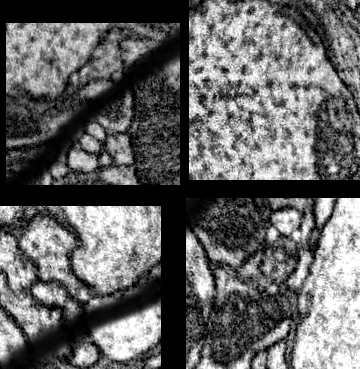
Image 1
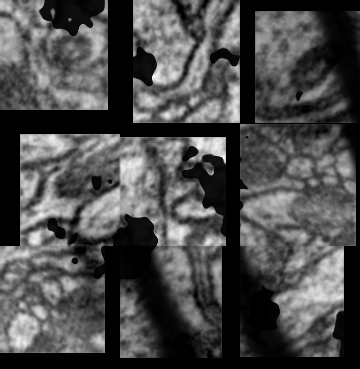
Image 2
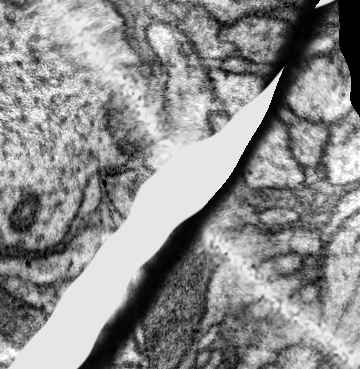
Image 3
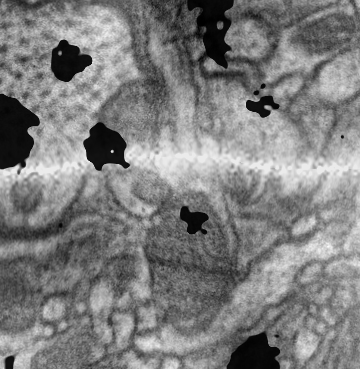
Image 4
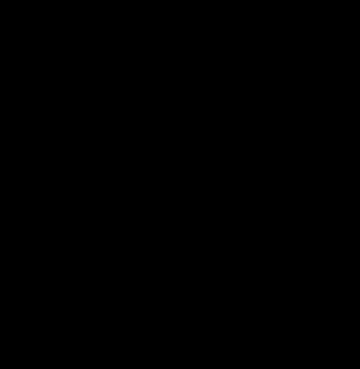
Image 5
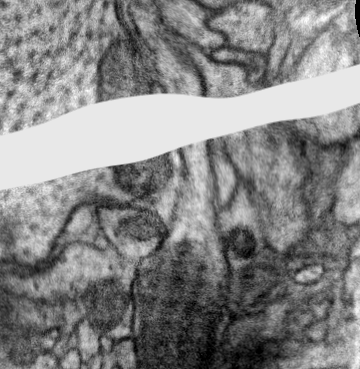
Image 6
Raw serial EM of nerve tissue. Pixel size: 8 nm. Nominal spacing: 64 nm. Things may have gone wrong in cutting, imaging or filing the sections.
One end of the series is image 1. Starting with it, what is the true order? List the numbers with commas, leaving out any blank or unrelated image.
1, 6, 3, 4, 2

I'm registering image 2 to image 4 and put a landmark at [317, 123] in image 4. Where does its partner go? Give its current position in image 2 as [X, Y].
[190, 4]

